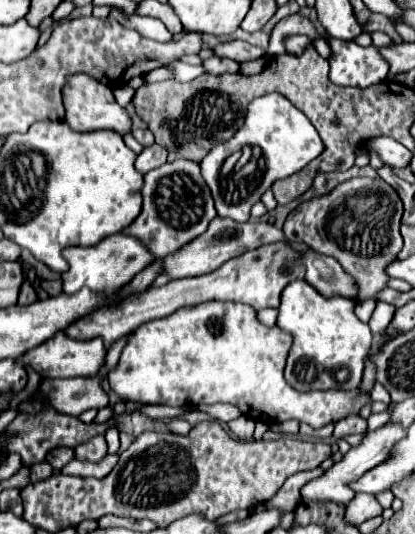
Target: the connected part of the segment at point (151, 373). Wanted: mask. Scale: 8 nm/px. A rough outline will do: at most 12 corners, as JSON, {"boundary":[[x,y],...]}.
{"boundary":[[239,302],[129,334],[121,400],[323,428],[369,394],[295,390],[291,336]]}

